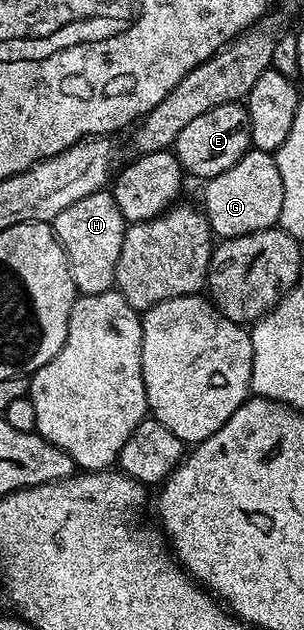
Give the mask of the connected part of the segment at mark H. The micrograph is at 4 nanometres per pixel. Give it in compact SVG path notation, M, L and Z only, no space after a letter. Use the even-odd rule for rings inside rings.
M112 192L92 193L87 199L79 199L79 203L71 203L67 211L59 211L51 224L69 260L71 279L78 294L110 292L115 285L115 267L119 263L119 251L123 251L123 235L127 228L125 216L119 211L119 203L115 203Z

